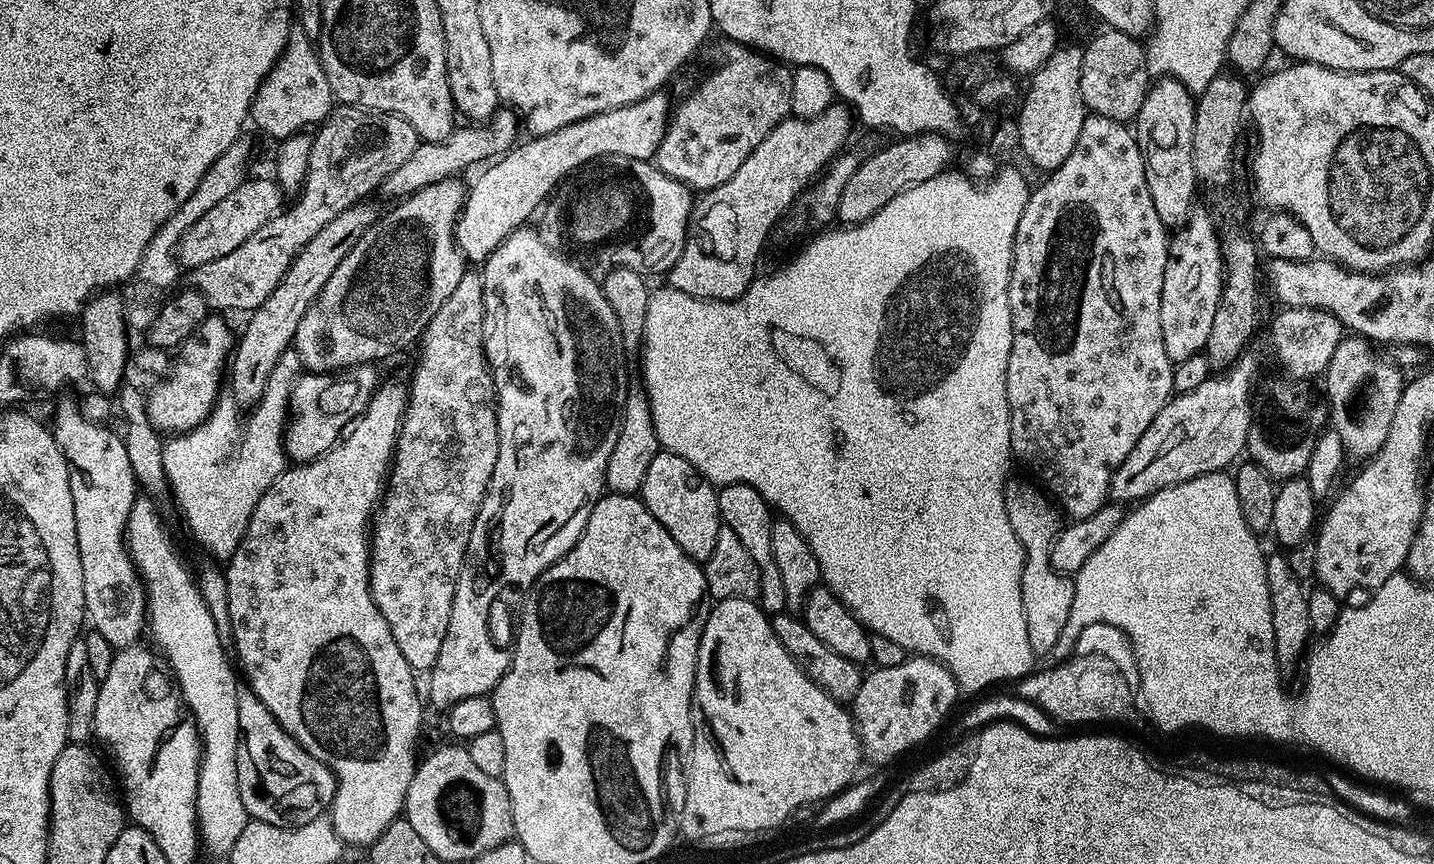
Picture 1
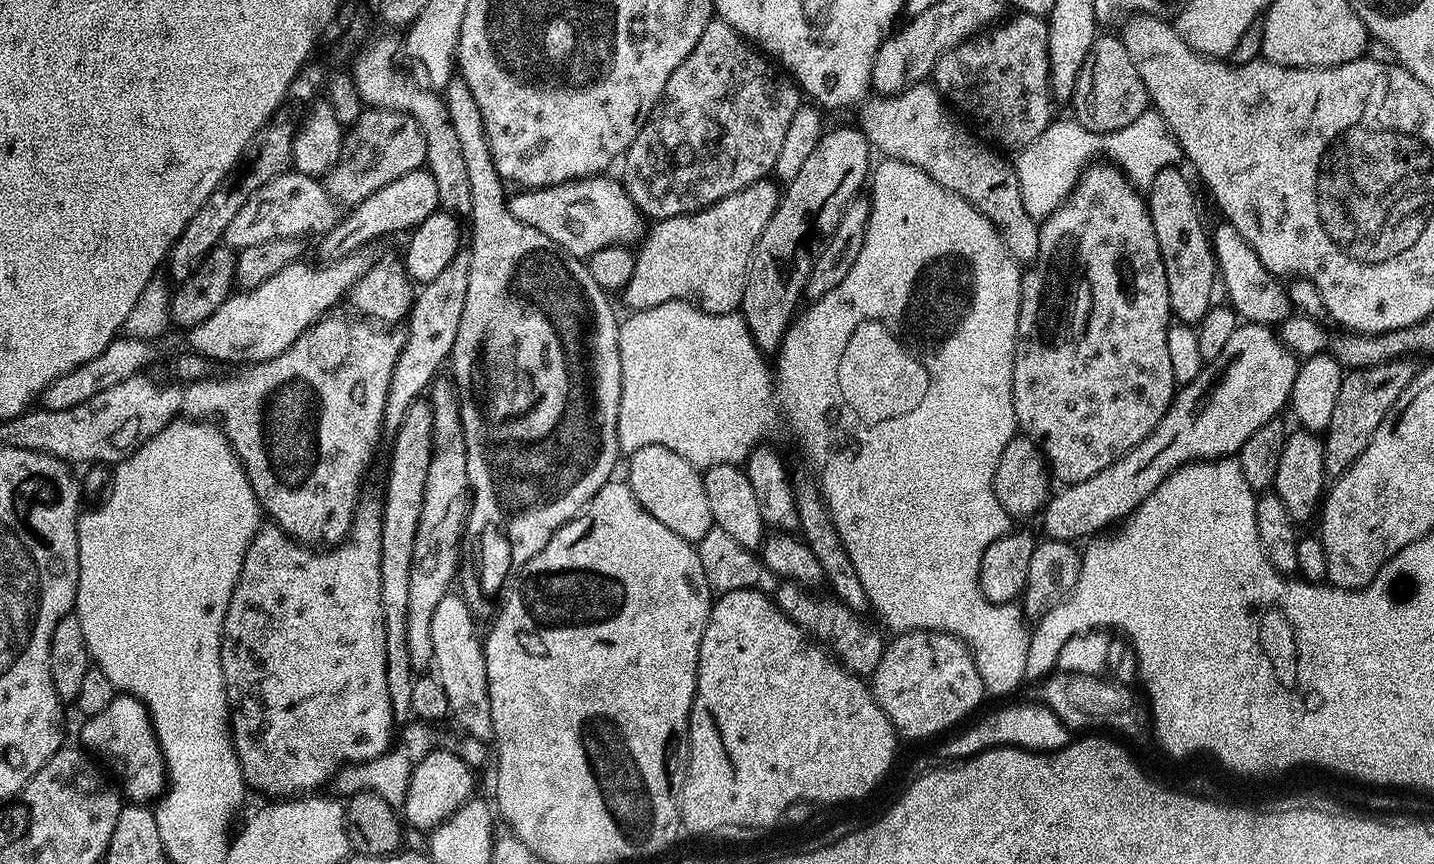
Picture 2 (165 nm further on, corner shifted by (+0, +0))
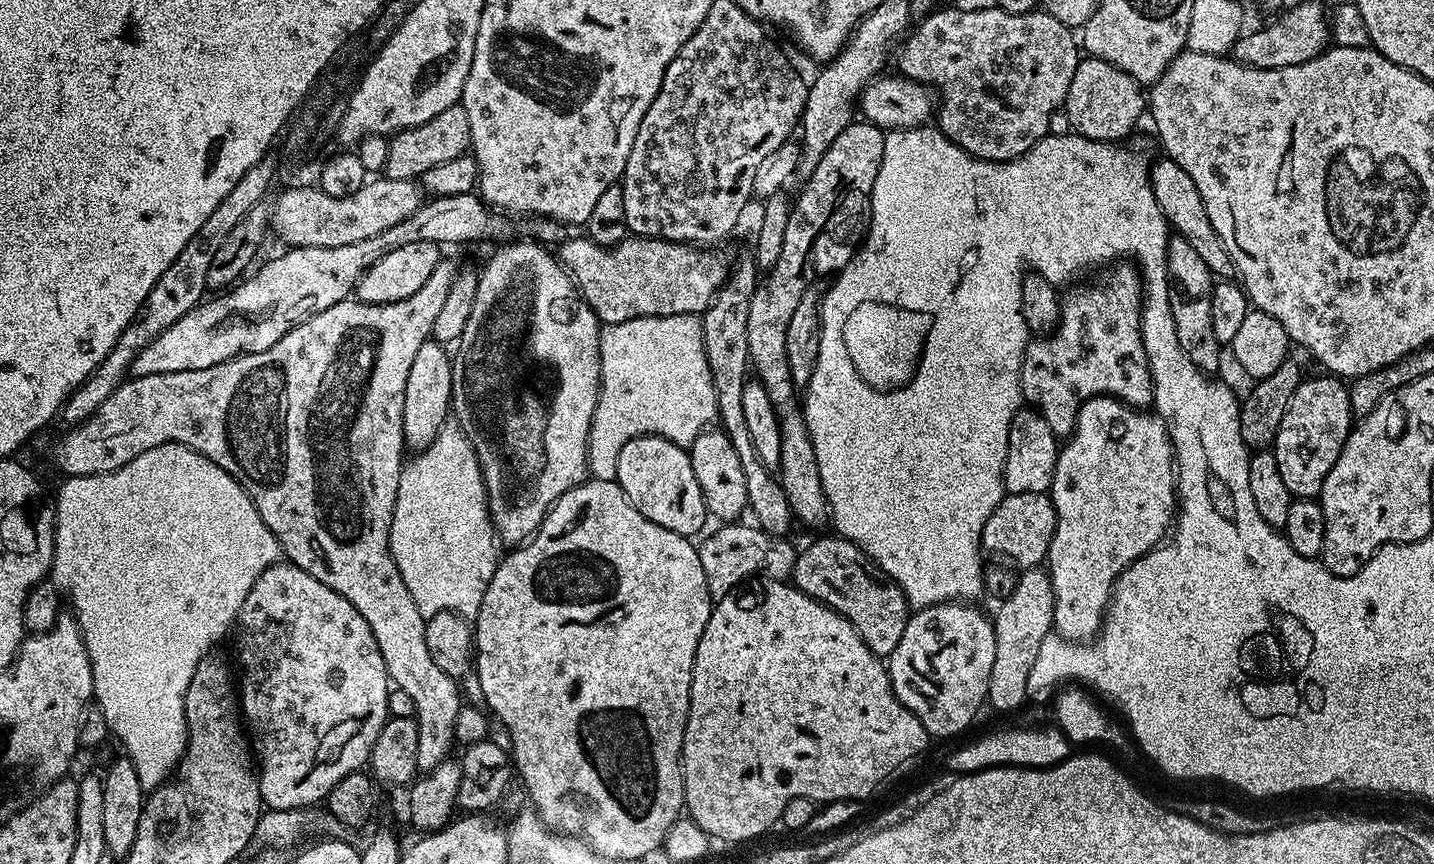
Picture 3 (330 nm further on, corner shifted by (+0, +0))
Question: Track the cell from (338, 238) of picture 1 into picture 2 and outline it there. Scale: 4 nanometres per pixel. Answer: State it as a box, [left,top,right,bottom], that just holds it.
[319,167,439,262]

